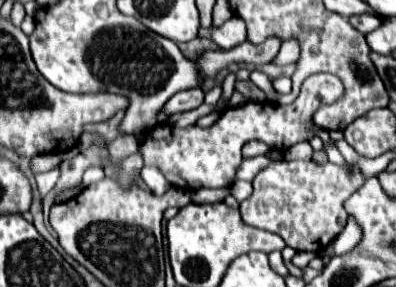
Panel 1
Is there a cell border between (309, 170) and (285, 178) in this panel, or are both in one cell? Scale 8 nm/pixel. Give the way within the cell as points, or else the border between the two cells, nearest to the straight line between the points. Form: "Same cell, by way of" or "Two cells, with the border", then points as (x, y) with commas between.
Same cell, by way of (298, 177)

